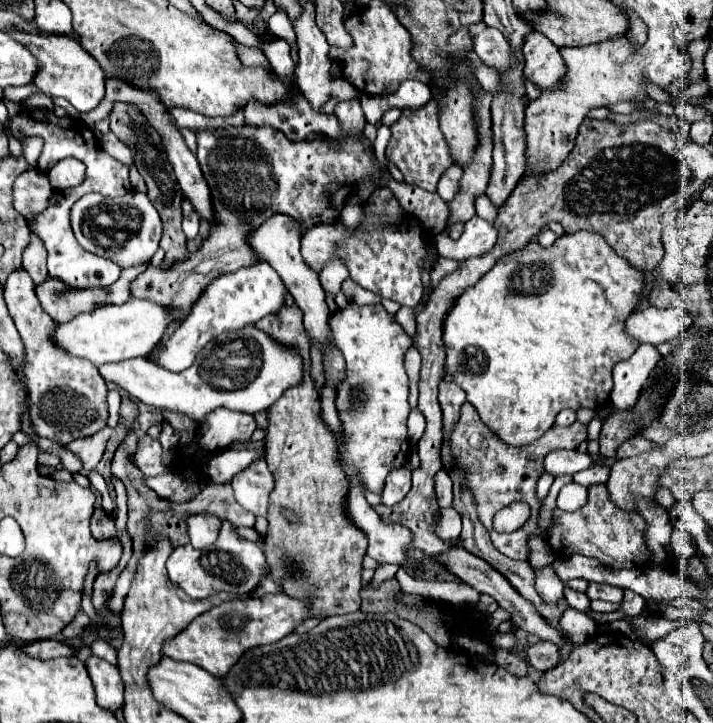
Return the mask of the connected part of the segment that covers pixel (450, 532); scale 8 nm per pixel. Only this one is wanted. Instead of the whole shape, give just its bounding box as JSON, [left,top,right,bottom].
[435,507,461,539]

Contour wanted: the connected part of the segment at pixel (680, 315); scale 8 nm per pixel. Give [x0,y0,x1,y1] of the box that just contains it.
[627,307,693,345]

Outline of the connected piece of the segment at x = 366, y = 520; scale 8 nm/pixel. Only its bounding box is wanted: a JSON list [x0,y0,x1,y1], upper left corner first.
[347,479,409,569]

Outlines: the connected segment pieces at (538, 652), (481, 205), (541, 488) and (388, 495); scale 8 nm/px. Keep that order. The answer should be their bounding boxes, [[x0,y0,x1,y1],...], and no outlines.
[[525,641,561,673],[475,195,497,219],[537,473,553,501],[381,469,411,505]]

